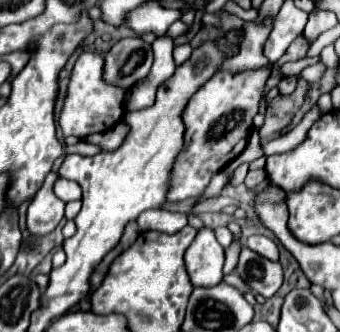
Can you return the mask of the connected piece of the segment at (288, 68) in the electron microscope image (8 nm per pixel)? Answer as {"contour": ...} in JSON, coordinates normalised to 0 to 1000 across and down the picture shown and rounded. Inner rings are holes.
{"contour":[[[894,175],[871,187],[844,187],[829,196],[829,217],[841,229],[871,229],[897,202],[926,193],[938,175]]]}

